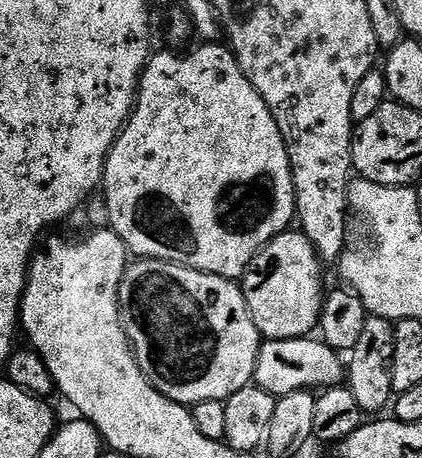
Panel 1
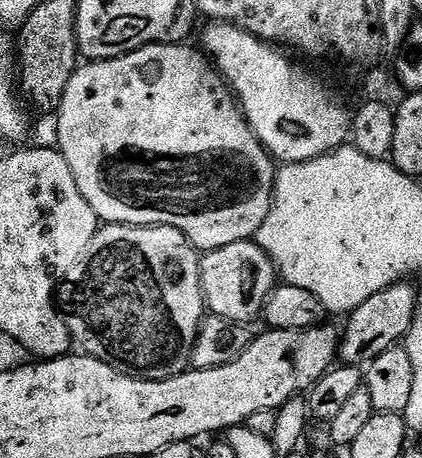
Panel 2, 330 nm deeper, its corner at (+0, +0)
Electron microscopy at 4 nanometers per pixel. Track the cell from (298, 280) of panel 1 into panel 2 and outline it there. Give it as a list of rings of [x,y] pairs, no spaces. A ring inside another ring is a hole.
[[[243,240],[203,253],[200,258],[200,281],[204,303],[211,315],[248,326],[251,320],[261,319],[272,289],[277,287],[278,273],[259,244]]]

